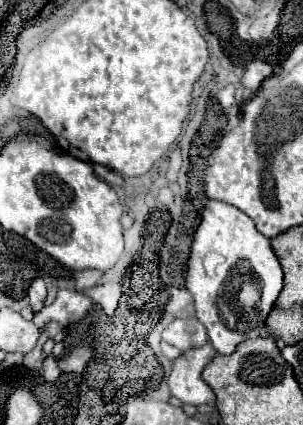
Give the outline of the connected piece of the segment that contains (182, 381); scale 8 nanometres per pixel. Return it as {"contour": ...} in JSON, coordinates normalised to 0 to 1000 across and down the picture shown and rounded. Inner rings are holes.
{"contour":[[[667,814],[653,824],[614,824],[587,847],[568,852],[568,880],[554,889],[554,908],[568,927],[607,951],[660,955],[660,951],[713,951],[713,927],[667,894],[667,871],[713,838],[706,814]]]}

